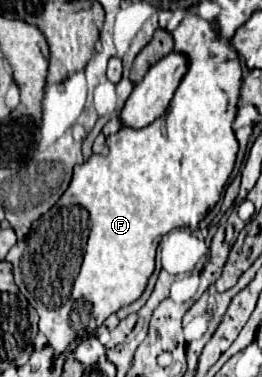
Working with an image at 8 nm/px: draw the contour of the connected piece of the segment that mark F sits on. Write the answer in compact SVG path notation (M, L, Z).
M195 20L195 22L181 22L181 26L173 32L173 38L175 38L175 46L187 46L187 74L183 76L167 112L157 118L153 124L141 128L141 130L133 130L133 128L121 128L117 134L111 134L107 136L107 152L105 154L93 154L85 164L81 166L75 166L73 170L73 178L71 178L71 184L69 188L65 190L65 194L59 198L59 202L43 216L43 220L37 222L37 226L33 226L33 232L29 232L27 236L27 248L25 248L25 256L21 258L23 262L23 282L25 282L25 288L27 288L27 294L25 298L29 300L29 304L37 310L39 314L39 332L45 334L47 338L47 344L53 348L55 356L63 354L67 350L67 346L71 342L75 342L79 336L85 336L85 334L93 334L95 328L99 328L113 312L117 312L119 308L123 306L129 306L131 302L139 300L141 294L145 292L147 288L147 282L149 282L149 276L153 274L153 268L155 268L155 250L157 250L157 244L159 240L173 228L197 228L197 224L207 216L209 210L215 208L215 204L219 202L221 198L221 192L233 172L233 166L235 166L235 156L237 156L237 138L233 134L233 118L235 118L235 112L237 112L237 100L239 100L239 90L241 90L241 62L237 58L237 52L229 46L227 40L219 38L217 32L213 30L213 24L211 22L201 22L201 20Z

